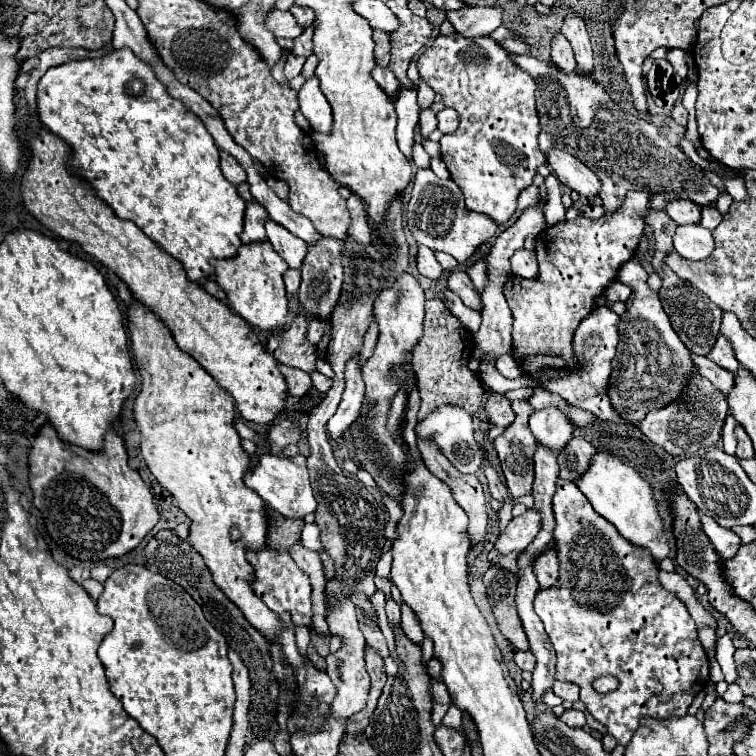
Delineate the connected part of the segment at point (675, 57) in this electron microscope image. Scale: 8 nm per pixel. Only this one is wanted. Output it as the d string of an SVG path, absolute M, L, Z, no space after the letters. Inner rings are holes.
M671 49L669 55L667 55L667 59L669 59L671 65L675 67L675 71L677 71L683 79L687 79L687 73L689 73L689 67L687 67L689 53L683 51L683 49Z

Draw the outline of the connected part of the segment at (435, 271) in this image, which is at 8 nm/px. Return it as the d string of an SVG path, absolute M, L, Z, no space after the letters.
M421 245L419 253L417 253L417 269L419 269L421 275L431 277L431 279L439 279L441 273L443 273L443 267L435 259L433 251L429 247L425 247L425 245Z

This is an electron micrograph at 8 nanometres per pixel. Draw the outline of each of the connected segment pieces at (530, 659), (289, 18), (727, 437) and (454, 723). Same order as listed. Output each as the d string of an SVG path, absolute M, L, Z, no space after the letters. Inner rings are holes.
M517 651L517 653L515 653L515 663L517 663L517 667L523 669L523 671L533 671L533 667L535 667L535 657L533 657L531 651Z
M277 9L267 14L265 27L269 27L269 31L273 31L275 37L291 37L291 39L299 37L303 31L303 27L299 29L299 25L289 11Z
M729 415L727 421L725 421L725 425L723 425L723 443L725 443L723 451L729 453L729 455L735 455L735 447L737 447L737 437L735 437L735 433L733 433L735 423L737 423L737 421Z
M451 703L449 711L443 717L443 723L447 723L447 727L461 727L461 717L463 717L463 711L457 709L455 703Z

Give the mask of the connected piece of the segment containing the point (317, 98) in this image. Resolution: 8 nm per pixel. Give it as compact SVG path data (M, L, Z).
M315 77L305 81L305 85L301 87L299 105L301 105L301 113L311 123L311 129L329 135L329 131L333 129L333 111L329 107L329 101L321 93L319 81Z

